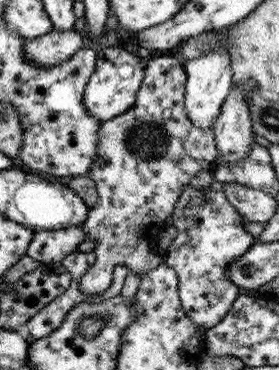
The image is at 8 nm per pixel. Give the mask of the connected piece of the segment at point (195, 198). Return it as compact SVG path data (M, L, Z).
M191 184L185 186L181 198L176 203L176 209L173 210L172 218L172 225L178 234L165 252L163 262L174 268L179 275L180 299L189 319L192 319L197 326L205 326L206 329L215 327L242 294L242 291L228 278L229 264L240 258L256 240L245 229L244 217L229 203L223 191L195 189Z

